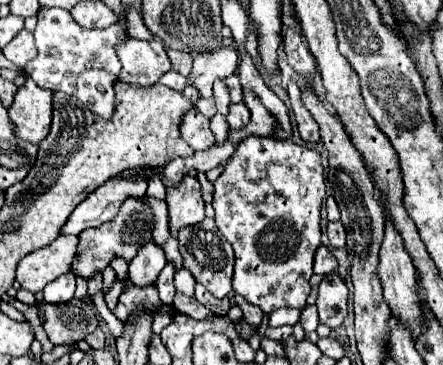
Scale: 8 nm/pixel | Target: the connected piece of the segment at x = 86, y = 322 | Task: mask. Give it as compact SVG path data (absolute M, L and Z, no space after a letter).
M71 300L67 304L45 304L45 332L53 344L77 344L97 330L97 310L91 300Z

